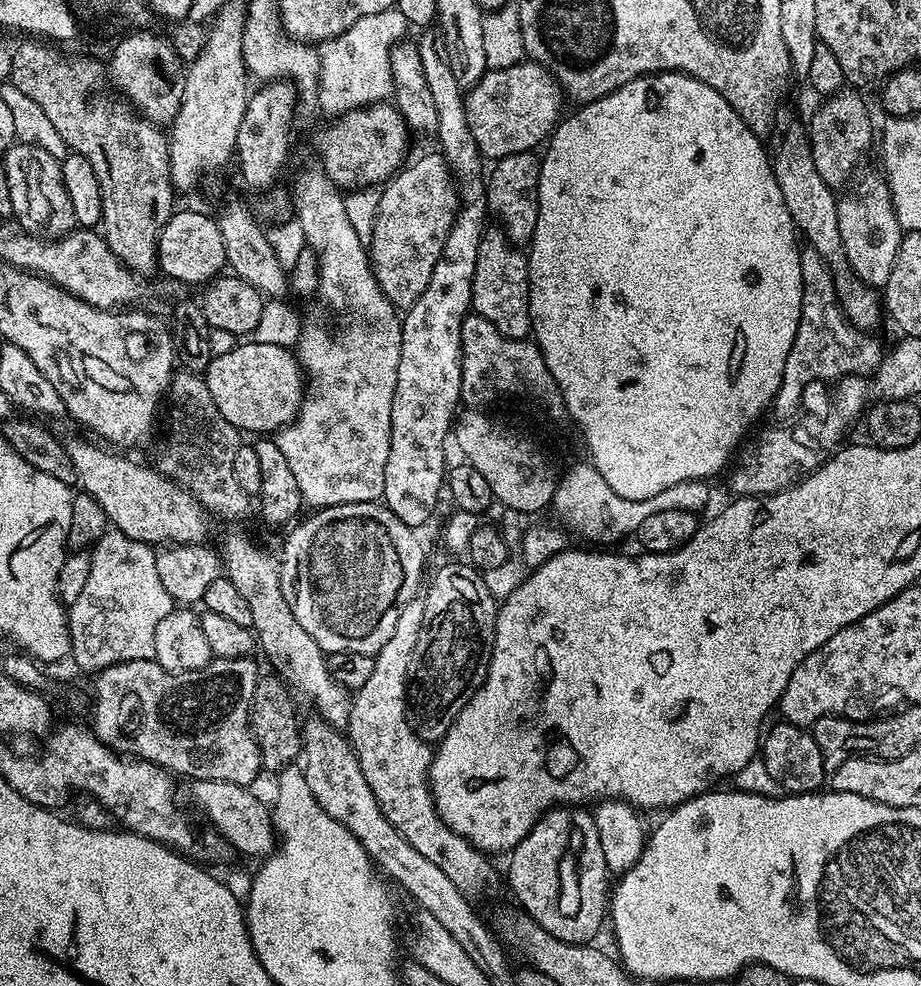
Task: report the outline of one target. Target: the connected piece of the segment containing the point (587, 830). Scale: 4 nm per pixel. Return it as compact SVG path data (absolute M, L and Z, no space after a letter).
M557 806L551 808L549 812L544 813L540 820L530 830L530 834L526 834L526 838L522 838L522 842L518 842L516 848L511 849L510 857L512 861L508 864L508 876L506 872L506 884L512 887L512 892L516 895L516 900L521 909L527 912L529 916L542 925L550 934L554 934L554 938L558 938L562 942L570 942L571 944L587 944L595 941L595 936L599 934L600 927L605 927L606 913L610 908L610 873L606 866L606 854L602 854L602 842L598 838L598 826L596 825L596 817L587 807L584 806Z

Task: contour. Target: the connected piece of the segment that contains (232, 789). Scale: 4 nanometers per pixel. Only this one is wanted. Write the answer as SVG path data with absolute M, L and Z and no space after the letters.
M197 780L191 785L192 796L198 807L204 811L211 827L219 832L237 853L245 852L248 856L267 858L276 850L278 833L272 824L269 805L264 805L252 793L251 787L221 780Z

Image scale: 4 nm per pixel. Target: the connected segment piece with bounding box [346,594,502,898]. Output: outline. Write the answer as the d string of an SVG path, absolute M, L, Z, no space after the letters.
M417 594L404 605L394 625L394 634L390 634L386 646L382 646L374 657L374 671L366 686L355 689L346 735L390 823L410 842L410 846L430 858L434 866L439 866L442 874L458 886L462 895L477 898L483 892L495 890L496 883L499 880L501 883L501 873L499 876L495 866L488 861L491 860L489 853L481 852L462 838L462 834L450 830L437 812L432 786L428 783L434 752L429 741L418 738L408 721L408 671L414 646L418 646L423 617L424 598Z

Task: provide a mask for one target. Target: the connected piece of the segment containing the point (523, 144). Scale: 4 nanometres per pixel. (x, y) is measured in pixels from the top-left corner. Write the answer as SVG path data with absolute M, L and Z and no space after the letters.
M525 58L509 68L485 72L467 93L464 109L481 157L497 162L507 155L539 149L560 123L563 104L566 104L566 97L550 70Z

